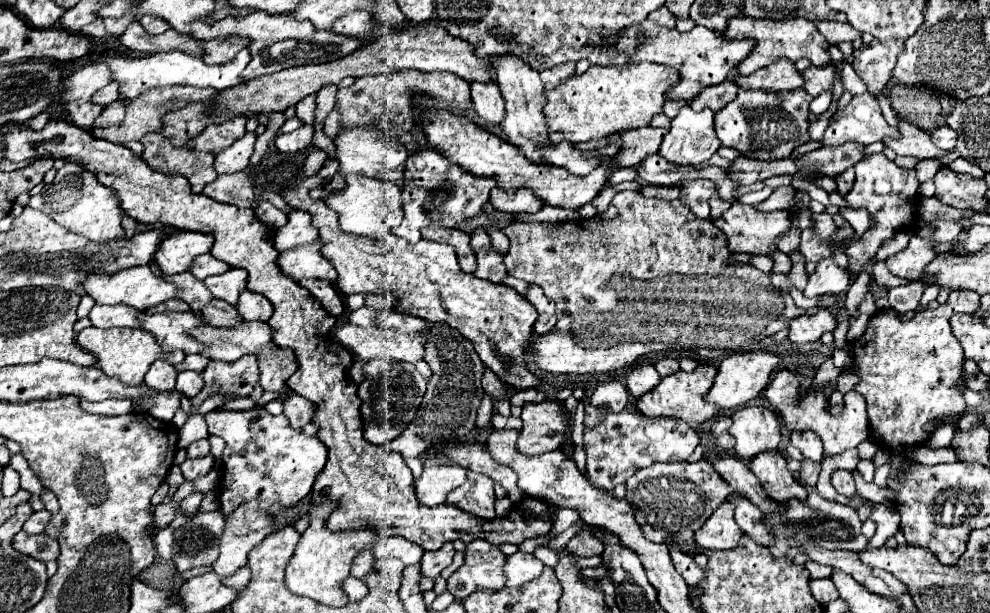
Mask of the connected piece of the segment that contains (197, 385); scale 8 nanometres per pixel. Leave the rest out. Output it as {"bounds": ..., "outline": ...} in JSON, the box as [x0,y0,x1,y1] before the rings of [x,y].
{"bounds":[176,372,204,398],"outline":[[[180,372],[176,378],[176,390],[188,398],[194,398],[202,390],[202,386],[204,386],[204,380],[202,380],[202,374],[198,372]]]}

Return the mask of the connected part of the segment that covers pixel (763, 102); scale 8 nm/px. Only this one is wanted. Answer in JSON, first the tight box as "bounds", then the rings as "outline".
{"bounds":[714,88,812,160],"outline":[[[798,88],[796,92],[738,92],[738,96],[714,116],[714,130],[722,146],[738,150],[746,158],[782,160],[794,148],[810,142],[808,112],[812,98]]]}

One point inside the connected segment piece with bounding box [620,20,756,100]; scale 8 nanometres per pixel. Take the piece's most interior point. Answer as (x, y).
(703, 57)

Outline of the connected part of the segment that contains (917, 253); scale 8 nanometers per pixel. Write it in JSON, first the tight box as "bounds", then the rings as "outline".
{"bounds":[886,234,936,280],"outline":[[[912,234],[908,246],[902,252],[890,256],[886,260],[886,266],[894,276],[900,276],[906,280],[918,280],[920,272],[924,272],[924,264],[928,264],[932,256],[936,256],[932,240]]]}

